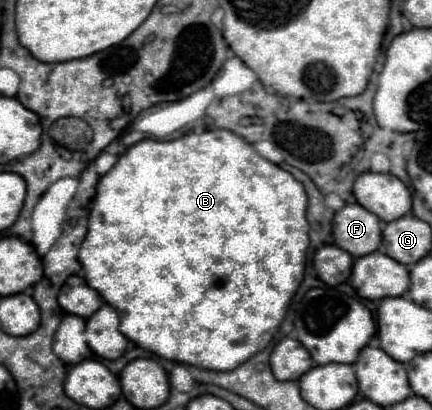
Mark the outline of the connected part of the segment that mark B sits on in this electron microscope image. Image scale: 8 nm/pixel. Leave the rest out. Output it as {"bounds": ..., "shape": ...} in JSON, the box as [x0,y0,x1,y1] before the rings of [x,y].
{"bounds":[79,130,309,370],"shape":[[[207,130],[201,134],[187,134],[169,142],[149,138],[141,140],[135,146],[127,148],[127,152],[119,156],[117,164],[101,176],[97,194],[88,208],[88,230],[79,252],[81,275],[93,290],[99,292],[101,298],[105,298],[119,314],[127,316],[127,320],[121,320],[119,326],[123,336],[161,358],[207,370],[235,370],[239,364],[247,362],[253,354],[261,352],[273,340],[273,334],[281,326],[287,306],[297,292],[305,272],[305,256],[309,248],[309,222],[305,218],[307,192],[305,186],[295,180],[291,172],[259,156],[247,140],[233,134],[231,130]]]}

